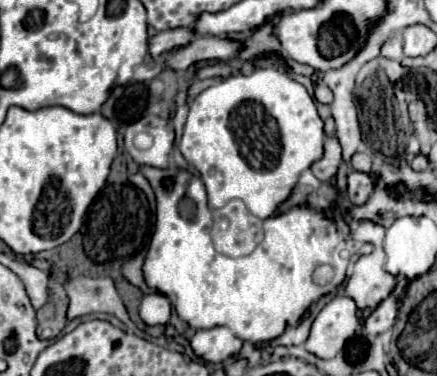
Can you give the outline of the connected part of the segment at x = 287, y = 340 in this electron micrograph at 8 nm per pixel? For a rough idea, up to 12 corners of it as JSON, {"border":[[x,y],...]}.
{"border":[[311,318],[277,338],[277,344],[299,346],[309,338]]}

